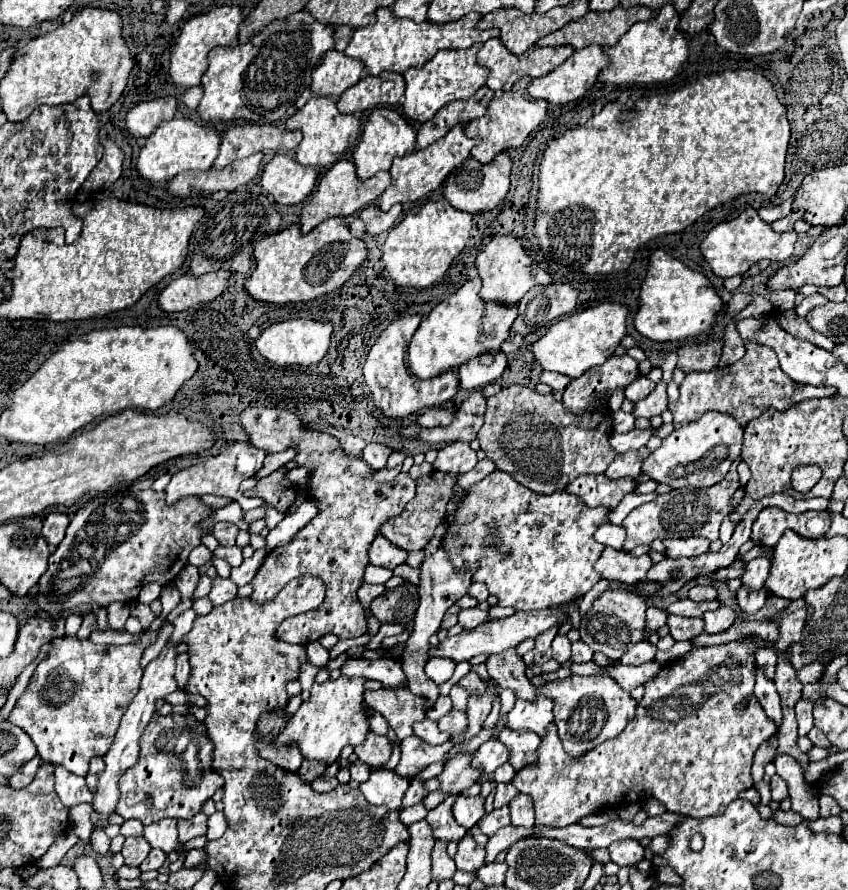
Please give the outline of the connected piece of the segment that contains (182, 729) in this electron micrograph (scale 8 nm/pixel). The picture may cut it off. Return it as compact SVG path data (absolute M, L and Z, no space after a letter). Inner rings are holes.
M167 714L167 716L153 716L145 734L141 736L141 754L137 766L125 770L119 780L121 798L117 804L117 814L125 820L141 820L143 824L157 822L161 818L193 818L201 812L201 806L223 786L223 778L213 770L213 744L205 732L203 722L195 720L193 716L185 714ZM145 796L151 798L151 806L145 806Z

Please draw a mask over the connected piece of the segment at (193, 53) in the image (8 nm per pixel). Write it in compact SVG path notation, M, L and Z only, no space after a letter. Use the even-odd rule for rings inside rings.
M219 6L213 8L205 14L197 14L191 16L179 34L179 40L171 52L171 66L169 66L169 76L177 86L183 88L191 88L191 86L199 86L201 76L207 68L207 54L209 50L213 50L215 46L231 46L237 44L237 30L239 24L243 22L243 10L239 6Z

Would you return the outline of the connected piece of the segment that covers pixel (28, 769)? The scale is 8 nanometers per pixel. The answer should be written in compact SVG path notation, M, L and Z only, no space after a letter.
M35 756L35 758L25 763L9 778L10 786L15 789L21 789L29 785L41 764L42 760L39 756Z

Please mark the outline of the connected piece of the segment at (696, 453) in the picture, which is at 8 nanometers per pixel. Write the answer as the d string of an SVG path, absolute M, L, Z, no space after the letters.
M709 412L703 414L699 420L681 424L667 438L663 438L661 446L645 458L643 474L671 488L713 486L725 478L729 466L739 458L741 446L743 446L743 426L727 414Z

